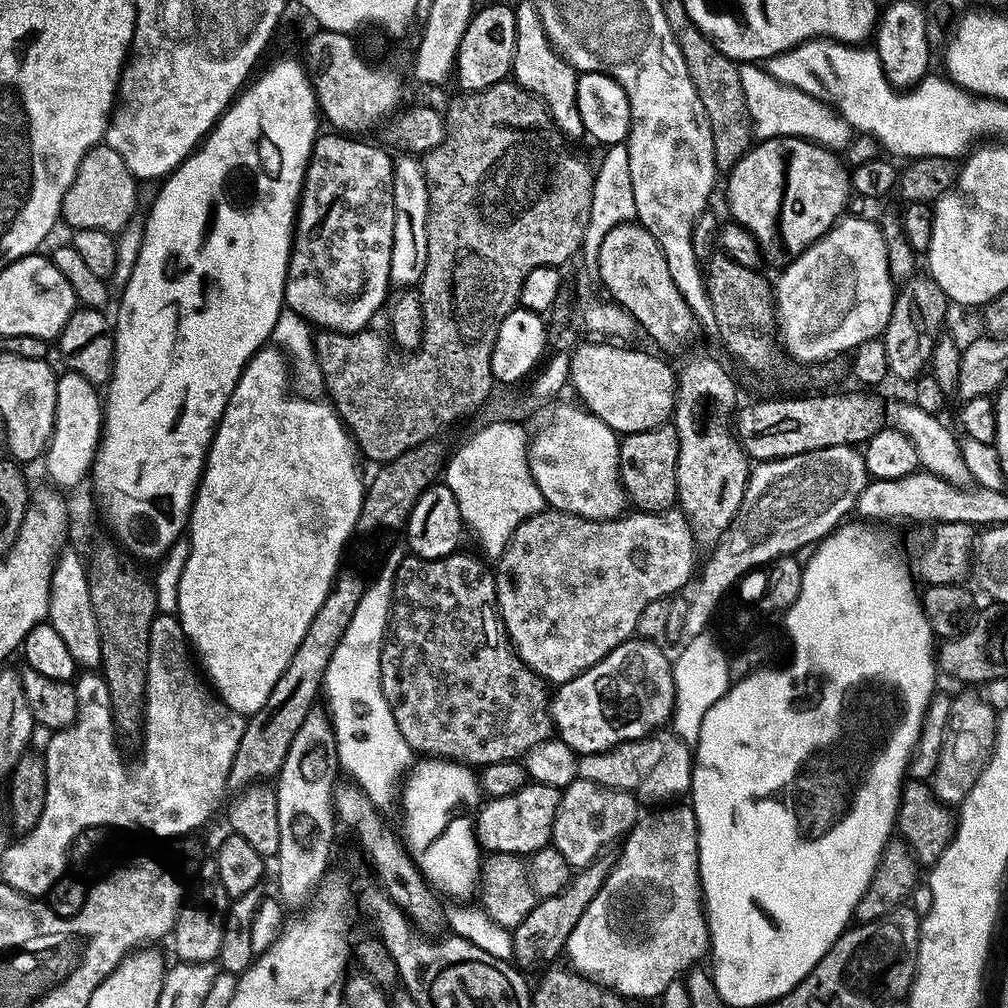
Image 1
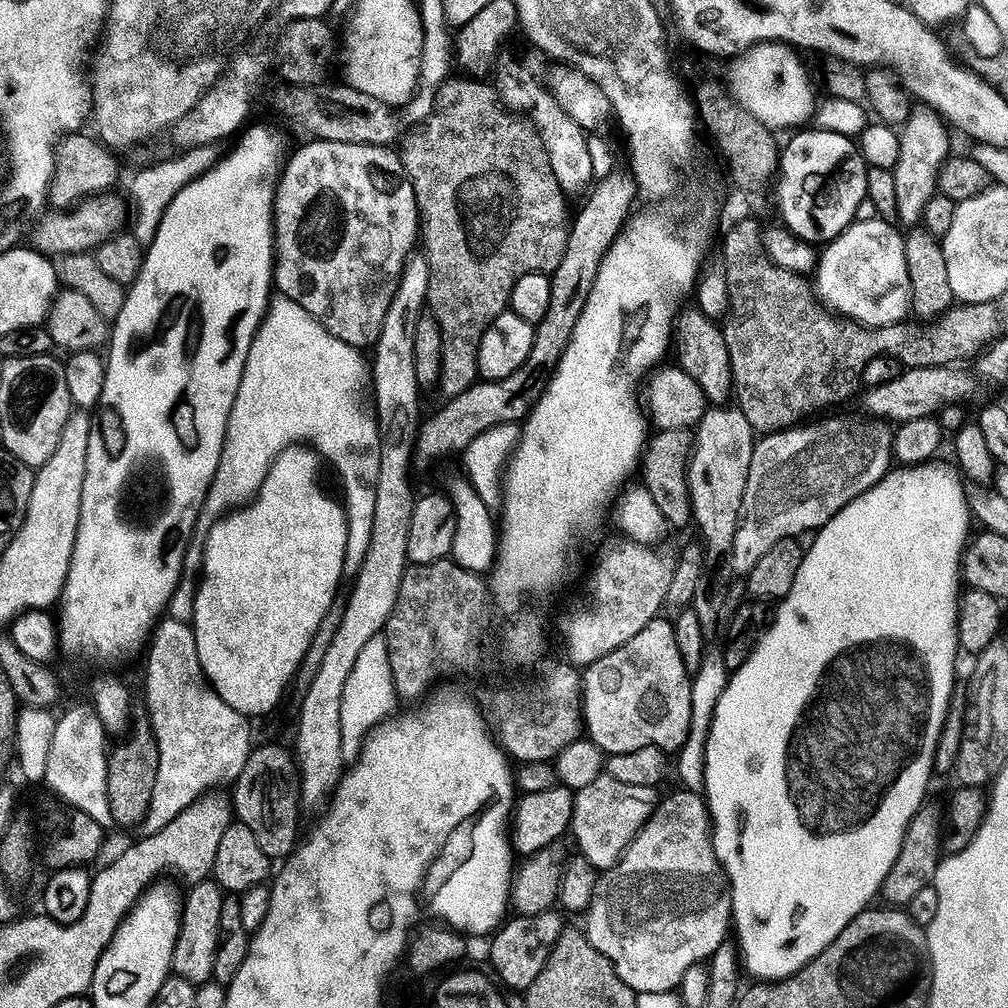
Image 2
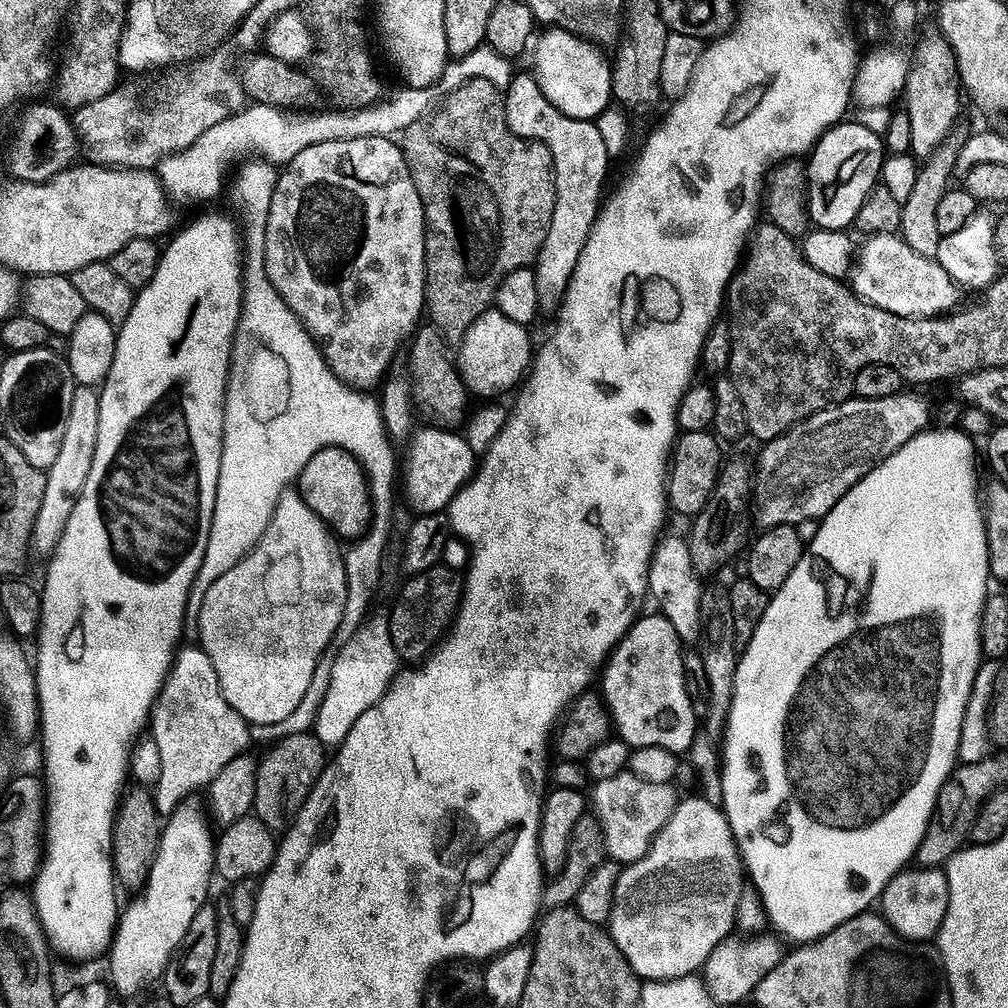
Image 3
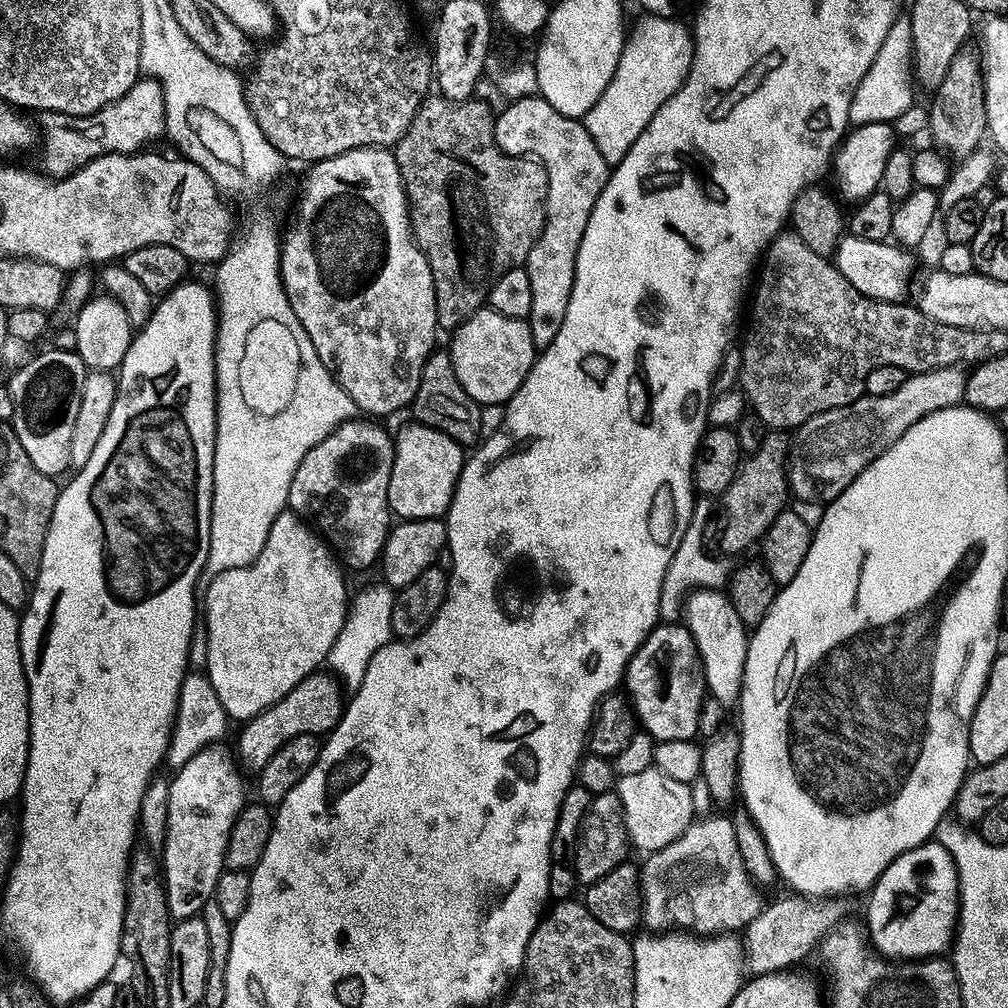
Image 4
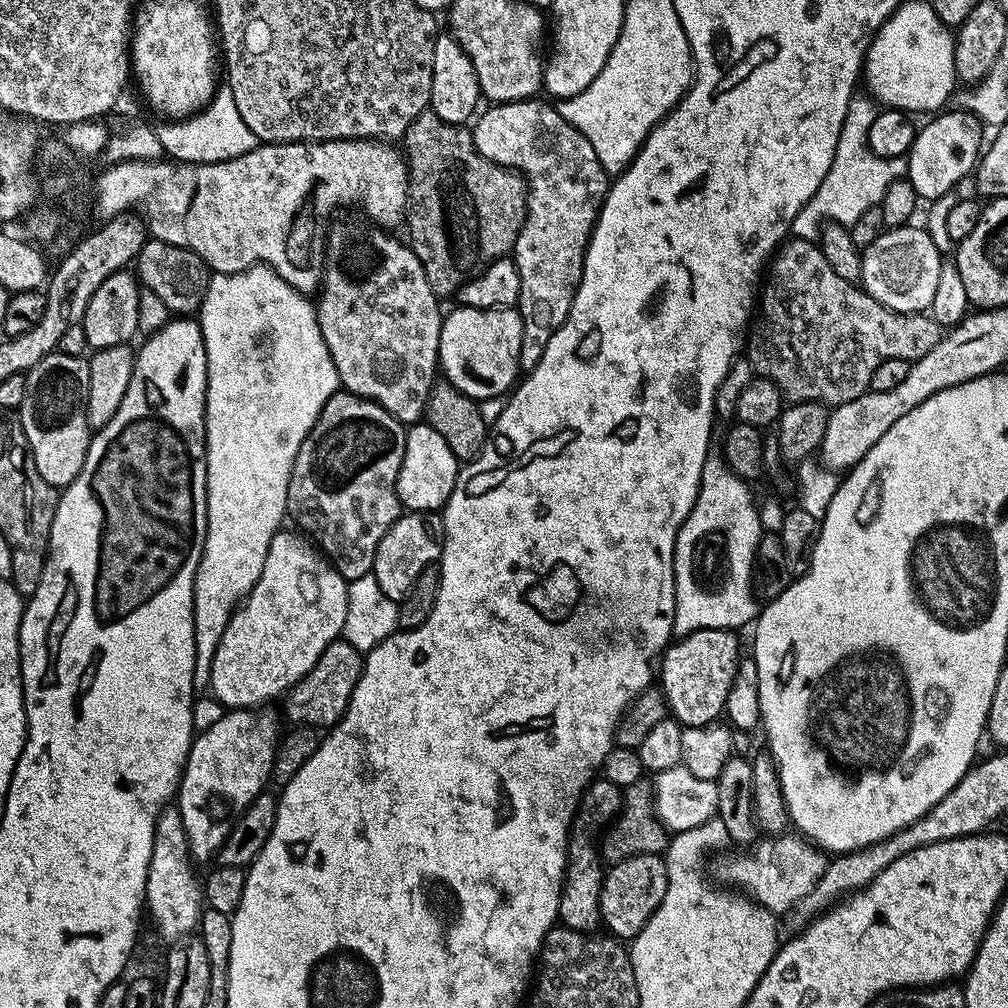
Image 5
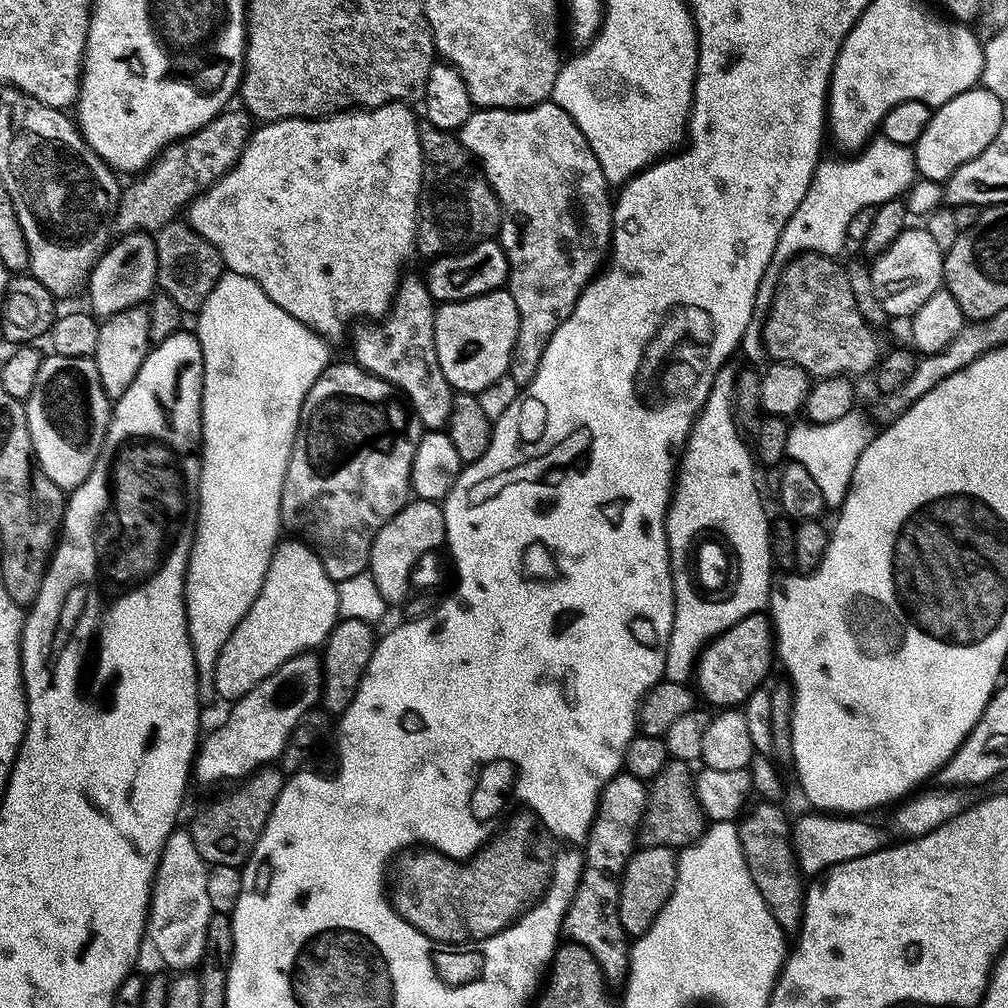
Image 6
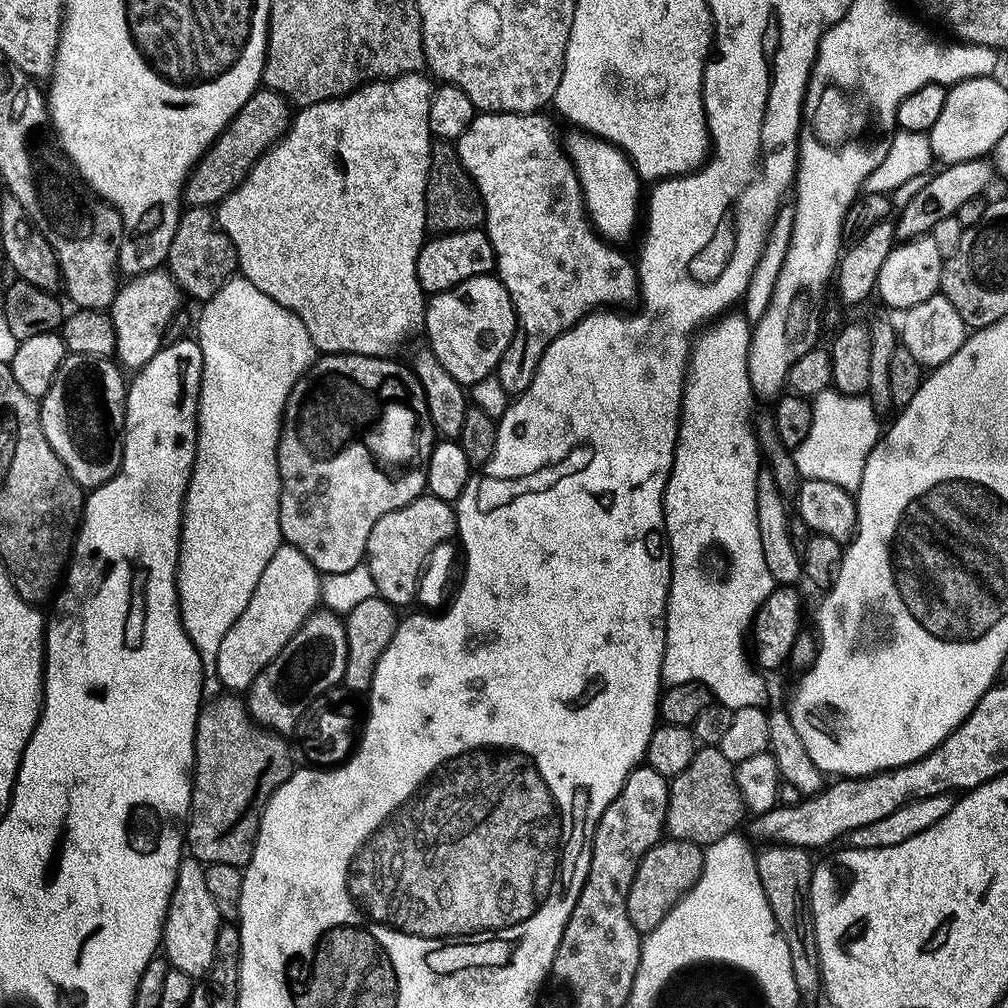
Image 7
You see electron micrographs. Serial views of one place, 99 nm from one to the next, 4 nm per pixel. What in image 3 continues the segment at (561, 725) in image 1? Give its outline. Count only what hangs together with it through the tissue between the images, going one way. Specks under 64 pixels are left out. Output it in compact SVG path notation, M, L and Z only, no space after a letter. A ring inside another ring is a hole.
M663 613L641 615L630 626L630 630L620 643L616 645L612 655L608 657L598 677L599 695L608 708L612 718L615 735L627 742L629 749L642 746L662 746L677 754L687 753L692 747L698 730L694 728L696 715L691 704L691 697L685 688L684 647L674 630L673 623Z

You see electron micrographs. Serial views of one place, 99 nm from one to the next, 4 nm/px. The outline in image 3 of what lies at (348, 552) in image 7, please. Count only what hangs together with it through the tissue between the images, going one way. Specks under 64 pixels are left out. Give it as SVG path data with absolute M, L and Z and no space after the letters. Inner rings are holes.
M337 447L318 450L299 474L298 491L306 506L310 506L341 541L351 542L365 535L372 518L372 495L368 492L368 474L354 454Z

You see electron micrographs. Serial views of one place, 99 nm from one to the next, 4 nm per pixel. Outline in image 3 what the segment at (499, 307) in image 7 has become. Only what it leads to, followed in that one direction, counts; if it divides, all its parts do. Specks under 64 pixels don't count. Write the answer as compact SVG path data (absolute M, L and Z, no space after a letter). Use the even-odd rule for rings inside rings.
M495 310L482 313L472 323L458 345L460 377L467 384L469 393L496 398L499 392L508 392L512 387L515 389L525 379L534 360L534 344L532 348L528 332L525 325L510 322L506 314Z

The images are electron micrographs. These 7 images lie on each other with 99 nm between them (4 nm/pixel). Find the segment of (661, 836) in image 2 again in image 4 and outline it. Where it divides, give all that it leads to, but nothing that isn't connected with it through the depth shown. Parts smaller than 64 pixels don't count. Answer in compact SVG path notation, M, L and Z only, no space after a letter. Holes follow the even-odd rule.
M713 814L705 820L697 819L676 840L664 849L651 853L645 864L639 865L640 894L642 897L642 924L645 929L660 934L665 930L687 930L703 937L717 934L736 934L748 927L762 907L761 889L756 887L743 866L738 842L727 815Z

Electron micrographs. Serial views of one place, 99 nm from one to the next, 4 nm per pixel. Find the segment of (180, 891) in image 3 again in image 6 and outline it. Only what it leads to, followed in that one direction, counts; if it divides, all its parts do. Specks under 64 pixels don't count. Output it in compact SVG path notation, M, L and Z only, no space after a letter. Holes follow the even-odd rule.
M315 651L299 652L294 658L290 658L286 662L282 662L282 666L278 666L278 670L274 670L274 674L270 674L266 678L262 678L262 682L258 682L258 686L254 686L254 690L250 690L241 700L235 701L231 705L232 708L228 712L228 717L209 734L205 735L203 739L199 741L198 751L194 757L194 776L201 780L204 784L216 784L219 780L232 780L231 782L239 782L252 775L258 768L265 767L269 762L276 762L276 759L284 752L284 747L289 747L292 731L298 726L298 722L304 716L309 715L313 711L312 708L315 704L319 705L322 700L322 693L324 690L324 666L321 657L317 655Z

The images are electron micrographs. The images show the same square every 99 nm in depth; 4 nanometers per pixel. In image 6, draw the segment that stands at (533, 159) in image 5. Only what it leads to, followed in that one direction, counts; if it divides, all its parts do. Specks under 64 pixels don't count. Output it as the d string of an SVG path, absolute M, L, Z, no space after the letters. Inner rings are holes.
M551 102L536 104L533 108L473 110L459 128L458 139L488 179L502 209L498 239L508 259L506 291L514 298L520 319L507 376L519 386L526 386L534 378L554 330L566 322L589 280L601 271L609 255L614 207L613 197L608 197L610 185L574 118L570 118L562 106Z

